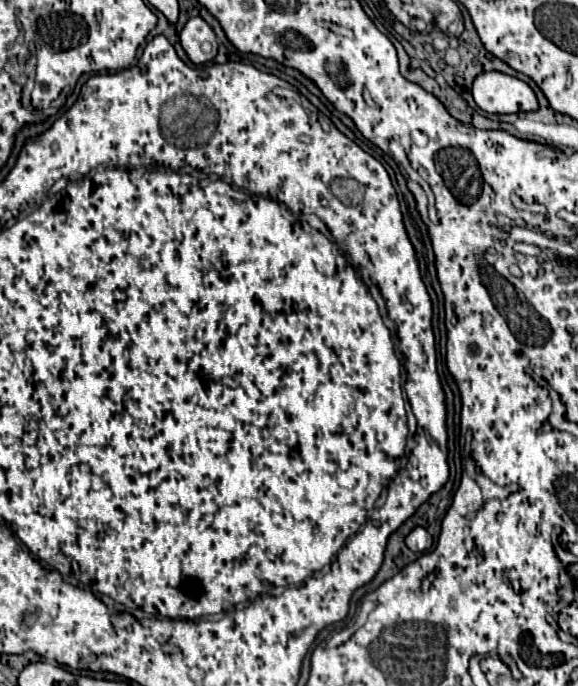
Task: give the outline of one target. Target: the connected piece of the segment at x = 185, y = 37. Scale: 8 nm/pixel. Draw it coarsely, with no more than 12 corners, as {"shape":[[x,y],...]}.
{"shape":[[191,17],[181,45],[195,65],[217,55],[215,31],[203,17]]}

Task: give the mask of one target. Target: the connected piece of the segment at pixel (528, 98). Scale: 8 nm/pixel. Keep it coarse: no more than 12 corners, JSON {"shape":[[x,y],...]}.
{"shape":[[481,73],[471,93],[487,113],[539,109],[525,81]]}

